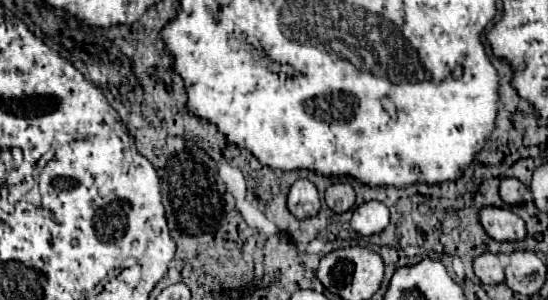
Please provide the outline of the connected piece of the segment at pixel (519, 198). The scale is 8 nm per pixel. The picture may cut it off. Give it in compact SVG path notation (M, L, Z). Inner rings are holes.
M503 178L501 186L499 186L499 196L501 196L501 200L505 204L517 206L517 204L521 204L525 200L527 188L517 178Z

